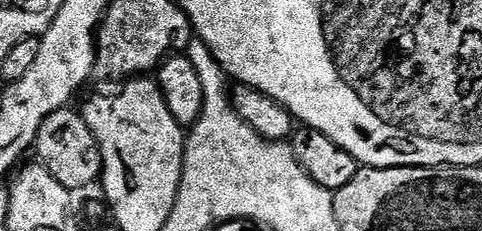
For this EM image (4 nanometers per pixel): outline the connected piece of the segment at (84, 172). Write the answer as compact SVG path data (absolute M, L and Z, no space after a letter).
M63 107L47 116L41 124L33 150L37 152L38 163L66 190L78 192L102 177L103 157L100 156L99 142L82 113L76 109Z

